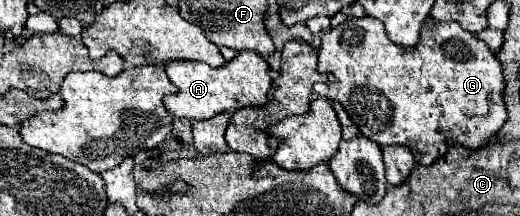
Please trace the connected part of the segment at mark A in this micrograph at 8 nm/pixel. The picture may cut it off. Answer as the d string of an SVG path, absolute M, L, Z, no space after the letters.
M248 50L238 52L238 56L222 68L212 68L204 62L168 62L166 74L172 84L178 86L178 94L166 96L164 106L172 116L188 120L208 120L220 112L234 112L246 106L264 106L266 94L272 86L268 62Z

